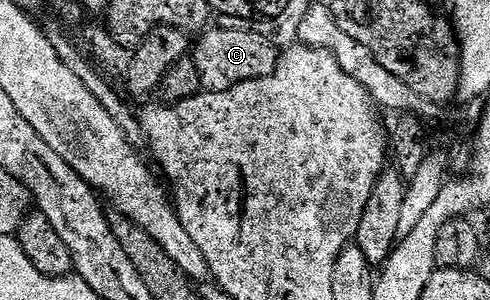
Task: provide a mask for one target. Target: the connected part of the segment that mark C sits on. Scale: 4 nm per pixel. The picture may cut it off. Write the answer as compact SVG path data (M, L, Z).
M216 26L204 30L198 39L199 44L193 47L193 58L205 91L233 89L233 85L241 85L241 81L265 77L273 73L280 56L273 44L253 29L221 29Z

